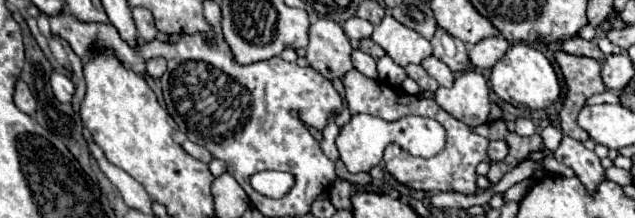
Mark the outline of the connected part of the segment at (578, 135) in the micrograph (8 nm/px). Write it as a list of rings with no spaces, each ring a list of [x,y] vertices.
[[[561,50],[555,52],[555,60],[565,76],[565,84],[569,88],[563,110],[559,114],[561,118],[561,130],[563,134],[585,142],[589,140],[589,134],[577,126],[577,114],[583,108],[585,100],[593,94],[605,92],[603,80],[601,80],[601,64],[587,56],[571,56]]]

